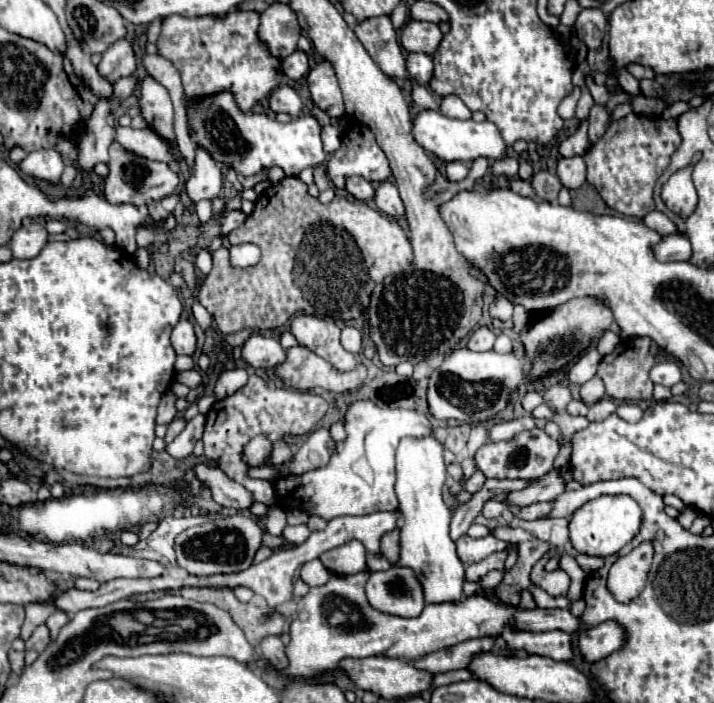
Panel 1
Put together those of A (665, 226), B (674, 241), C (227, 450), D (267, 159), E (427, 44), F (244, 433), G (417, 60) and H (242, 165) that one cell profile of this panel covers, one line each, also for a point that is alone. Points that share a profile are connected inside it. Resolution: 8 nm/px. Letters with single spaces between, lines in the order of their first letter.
A
B
C F
D H
E
G

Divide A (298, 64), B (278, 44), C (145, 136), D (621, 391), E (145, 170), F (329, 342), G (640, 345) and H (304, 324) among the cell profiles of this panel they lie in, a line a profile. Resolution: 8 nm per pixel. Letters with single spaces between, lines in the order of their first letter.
A
B
C
D G
E
F H

